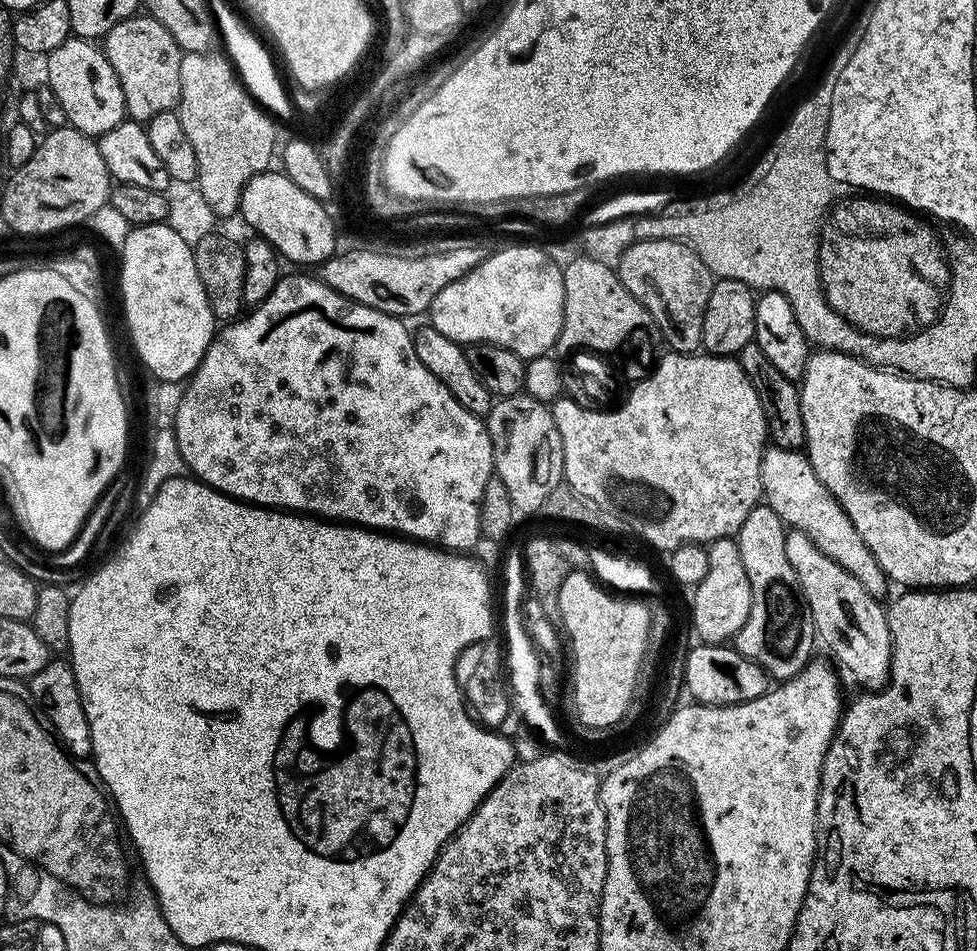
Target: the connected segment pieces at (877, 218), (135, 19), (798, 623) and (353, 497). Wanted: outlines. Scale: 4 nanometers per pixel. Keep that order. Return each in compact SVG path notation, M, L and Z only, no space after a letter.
M852 200L844 208L836 208L836 216L824 228L824 248L820 248L816 261L820 265L820 282L829 306L850 326L866 334L899 338L928 328L940 315L943 303L951 290L951 264L955 261L955 235L952 244L944 248L920 220L888 208L888 204L872 204L872 200Z
M137 14L118 22L103 37L104 56L114 66L124 95L127 119L147 122L163 112L173 111L180 103L180 57L178 42L170 38L170 30L153 16Z
M764 502L746 514L746 522L742 522L734 537L740 545L742 566L746 566L746 578L750 578L752 587L750 614L734 638L734 647L750 658L750 662L758 662L758 666L776 682L797 676L813 659L812 647L818 644L816 627L800 589L798 574L794 574L790 558L786 558L787 537L784 520Z
M281 275L272 293L261 304L255 305L249 311L252 312L249 316L244 314L225 323L221 327L224 329L221 332L219 329L213 335L212 345L206 350L202 362L184 384L182 400L178 404L174 433L185 469L195 479L204 481L224 495L258 504L262 508L307 514L329 522L343 522L385 534L399 534L421 544L431 544L461 554L471 553L471 548L482 540L482 490L486 490L486 482L494 474L492 443L485 421L470 414L470 410L466 410L466 406L462 406L458 398L454 398L454 394L450 394L450 390L446 390L446 386L442 386L442 382L438 382L438 378L434 378L434 374L422 366L418 354L414 354L412 332L403 319L346 298L326 286L323 280L312 276Z

